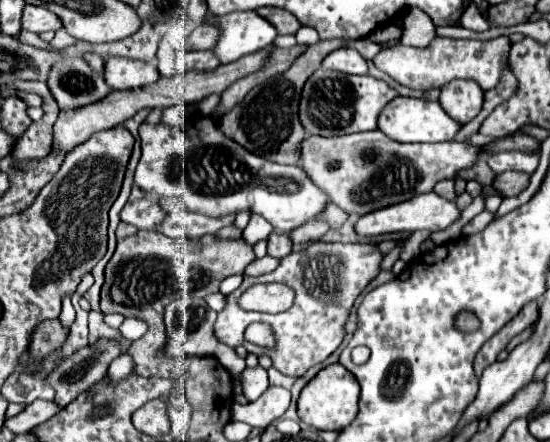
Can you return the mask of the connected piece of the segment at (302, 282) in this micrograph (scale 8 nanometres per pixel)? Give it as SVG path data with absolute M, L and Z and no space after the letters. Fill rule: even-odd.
M313 242L313 244L309 244L309 248L305 248L301 252L291 252L289 256L285 256L281 260L279 268L275 272L271 272L271 274L243 276L243 284L225 298L225 308L217 314L217 322L215 322L215 336L217 336L217 340L227 344L227 346L231 346L231 348L245 346L247 352L253 352L257 356L267 354L273 360L273 368L277 368L279 372L283 372L287 376L297 378L293 388L291 388L291 394L293 394L291 406L283 414L283 418L297 420L297 398L299 398L299 392L303 390L303 386L319 370L323 370L327 366L327 362L323 362L323 360L329 354L333 354L339 348L339 344L343 342L343 336L345 336L343 324L345 324L345 320L349 316L349 310L351 310L355 298L361 294L361 290L381 272L379 270L381 258L383 256L381 256L381 252L377 250L375 244L339 244L339 242L327 244L327 242ZM259 282L283 282L283 284L291 286L295 290L293 306L289 310L281 312L281 314L243 312L237 306L237 298L249 286L259 284ZM255 320L269 322L273 326L273 330L281 336L281 346L277 346L275 350L267 350L267 348L261 348L261 346L255 346L255 344L247 342L243 338L243 332L245 332L247 324L251 324Z

